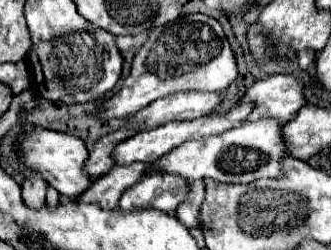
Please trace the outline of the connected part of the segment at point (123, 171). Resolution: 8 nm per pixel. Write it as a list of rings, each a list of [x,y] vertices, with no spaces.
[[[133,162],[129,166],[113,166],[111,172],[97,178],[89,190],[85,190],[79,200],[81,202],[99,202],[105,210],[113,210],[119,206],[121,194],[139,182],[139,178],[145,174],[147,164]]]

